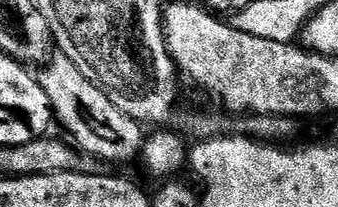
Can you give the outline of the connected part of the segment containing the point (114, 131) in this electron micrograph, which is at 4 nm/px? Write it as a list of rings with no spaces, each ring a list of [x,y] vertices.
[[[54,55],[40,69],[39,79],[49,105],[53,108],[56,123],[61,123],[70,132],[68,135],[80,151],[102,162],[129,160],[132,156],[134,159],[140,153],[143,143],[142,125],[123,114],[123,110],[119,110],[119,106],[115,106],[103,90],[99,90],[96,84],[81,73],[79,66],[75,66],[71,58]]]

